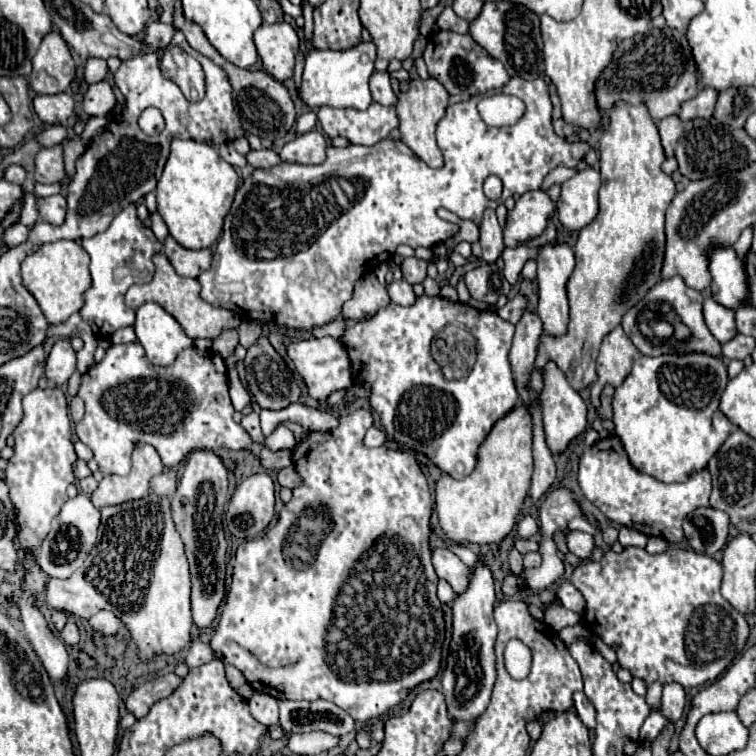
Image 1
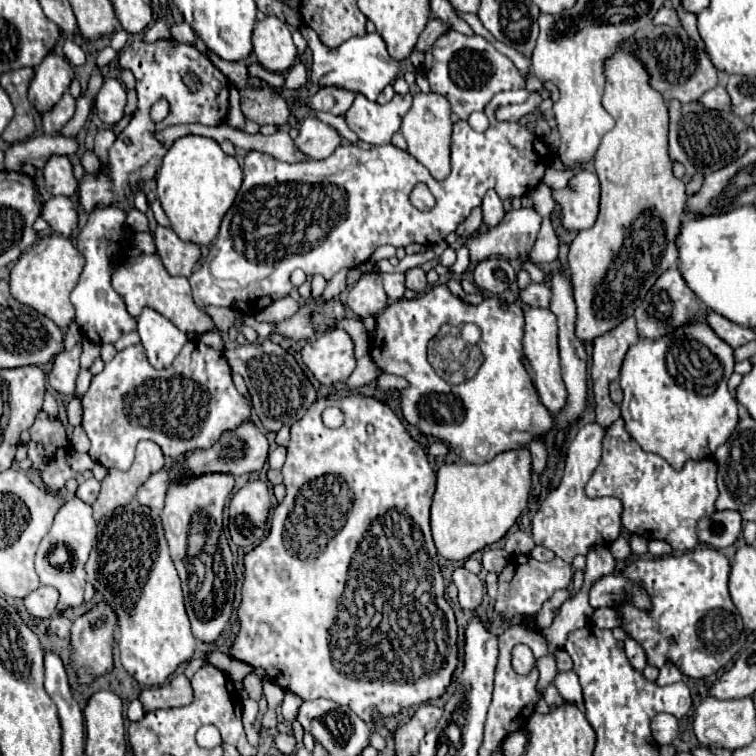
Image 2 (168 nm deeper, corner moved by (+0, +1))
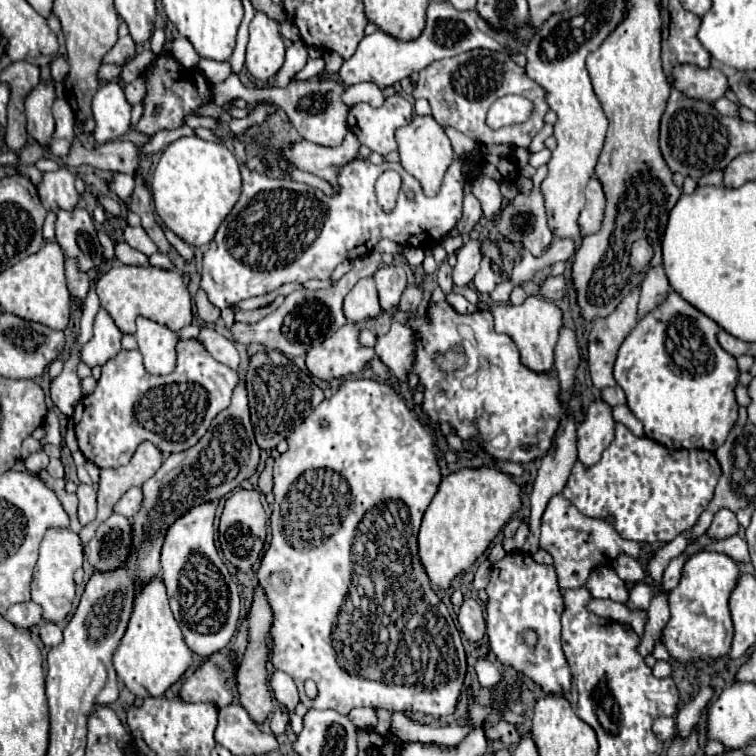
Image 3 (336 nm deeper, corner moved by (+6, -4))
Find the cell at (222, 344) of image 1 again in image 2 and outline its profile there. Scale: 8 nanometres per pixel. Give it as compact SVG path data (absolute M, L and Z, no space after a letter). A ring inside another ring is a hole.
M205 307L205 313L213 319L215 327L221 331L221 333L227 333L229 327L233 325L233 319L235 319L235 309L229 309L229 307Z

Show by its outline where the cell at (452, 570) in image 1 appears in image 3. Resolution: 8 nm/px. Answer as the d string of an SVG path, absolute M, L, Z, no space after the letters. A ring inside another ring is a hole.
M465 598L461 610L457 614L459 626L469 640L481 640L485 634L485 620L483 620L483 604L475 598Z

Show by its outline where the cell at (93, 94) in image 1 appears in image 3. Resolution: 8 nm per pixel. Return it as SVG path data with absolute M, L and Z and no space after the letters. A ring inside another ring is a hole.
M105 82L99 86L99 90L93 96L93 118L95 118L93 136L97 144L105 144L127 134L131 106L125 100L121 84Z

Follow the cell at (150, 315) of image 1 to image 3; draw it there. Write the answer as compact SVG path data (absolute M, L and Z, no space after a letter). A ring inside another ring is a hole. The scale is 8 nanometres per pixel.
M137 318L135 332L139 352L143 354L143 364L149 374L165 376L175 366L175 344L177 336L167 326L161 326L149 318Z

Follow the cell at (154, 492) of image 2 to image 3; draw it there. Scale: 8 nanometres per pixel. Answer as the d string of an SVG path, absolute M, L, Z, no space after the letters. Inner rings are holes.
M131 488L131 490L127 490L127 492L121 496L121 500L115 504L115 512L125 514L127 518L133 518L133 516L139 512L141 502L143 502L143 492L141 492L141 488Z

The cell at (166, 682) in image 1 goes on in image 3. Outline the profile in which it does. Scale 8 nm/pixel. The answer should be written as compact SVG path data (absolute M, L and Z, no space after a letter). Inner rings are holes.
M213 654L191 678L181 686L179 698L183 702L213 702L217 708L229 706L233 702L231 676L235 660L233 656Z

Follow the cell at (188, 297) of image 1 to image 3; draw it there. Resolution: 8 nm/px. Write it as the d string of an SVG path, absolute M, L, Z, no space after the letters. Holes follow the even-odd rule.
M115 264L109 268L99 280L97 280L97 294L101 306L111 314L115 324L121 332L135 332L135 318L145 316L149 320L155 320L173 332L181 330L183 326L189 326L191 316L191 296L189 290L175 270L155 268L155 266L125 266Z

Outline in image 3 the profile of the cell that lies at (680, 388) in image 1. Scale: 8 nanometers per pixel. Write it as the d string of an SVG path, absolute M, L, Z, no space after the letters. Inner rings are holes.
M671 292L669 298L643 320L637 322L635 330L625 338L619 348L615 362L615 382L623 388L627 396L627 406L641 420L645 436L653 438L667 448L701 448L715 452L727 438L729 430L737 422L737 402L735 402L735 382L739 376L737 362L727 354L717 342L719 326L683 300L677 292Z

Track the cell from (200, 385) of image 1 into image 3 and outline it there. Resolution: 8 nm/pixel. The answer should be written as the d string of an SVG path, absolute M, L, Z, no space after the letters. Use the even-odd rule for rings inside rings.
M179 340L177 366L165 378L147 374L147 370L143 368L139 350L121 350L115 358L111 358L103 366L101 378L97 380L95 390L89 396L83 396L81 400L83 408L75 410L73 414L79 450L89 462L97 464L99 468L117 468L127 464L135 448L145 440L151 440L163 454L183 452L195 446L201 440L201 436L207 432L207 428L211 426L213 418L229 406L231 394L237 384L239 384L237 372L217 362L215 358L211 358L209 352L203 348L203 344L197 340Z

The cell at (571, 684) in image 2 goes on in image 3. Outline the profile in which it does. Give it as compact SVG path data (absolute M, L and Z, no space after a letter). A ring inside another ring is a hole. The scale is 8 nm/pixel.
M525 552L521 554L523 556L507 554L503 560L493 564L491 580L485 588L489 596L485 606L489 646L503 664L523 672L527 678L537 682L545 694L563 696L571 688L571 672L561 650L563 596L559 592L557 574L553 566L537 564ZM527 630L537 632L535 646L525 642Z

